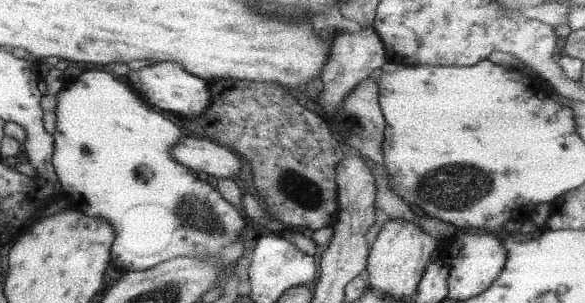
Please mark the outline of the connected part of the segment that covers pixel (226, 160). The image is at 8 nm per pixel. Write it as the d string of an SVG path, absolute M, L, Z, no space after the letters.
M191 135L179 140L169 151L177 163L194 172L203 171L210 178L236 177L242 165L235 153Z

